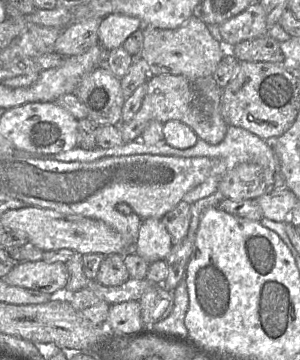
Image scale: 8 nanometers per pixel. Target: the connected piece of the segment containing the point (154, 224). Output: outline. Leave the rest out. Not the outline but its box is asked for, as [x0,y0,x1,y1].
[134,218,173,264]

